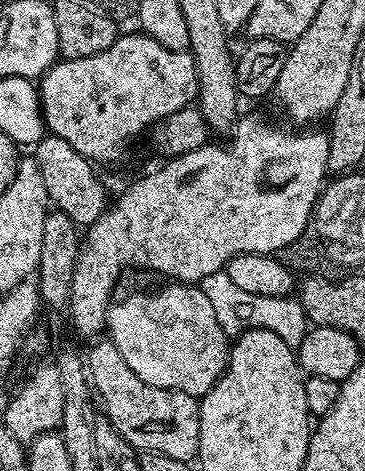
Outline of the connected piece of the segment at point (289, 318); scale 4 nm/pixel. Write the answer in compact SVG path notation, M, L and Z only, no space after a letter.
M220 272L203 279L205 296L209 296L209 304L213 304L213 312L217 312L217 320L228 336L238 336L245 330L272 330L281 335L285 344L298 347L300 338L305 333L305 315L303 305L294 297L253 296L253 292L245 292L229 280L225 272Z

